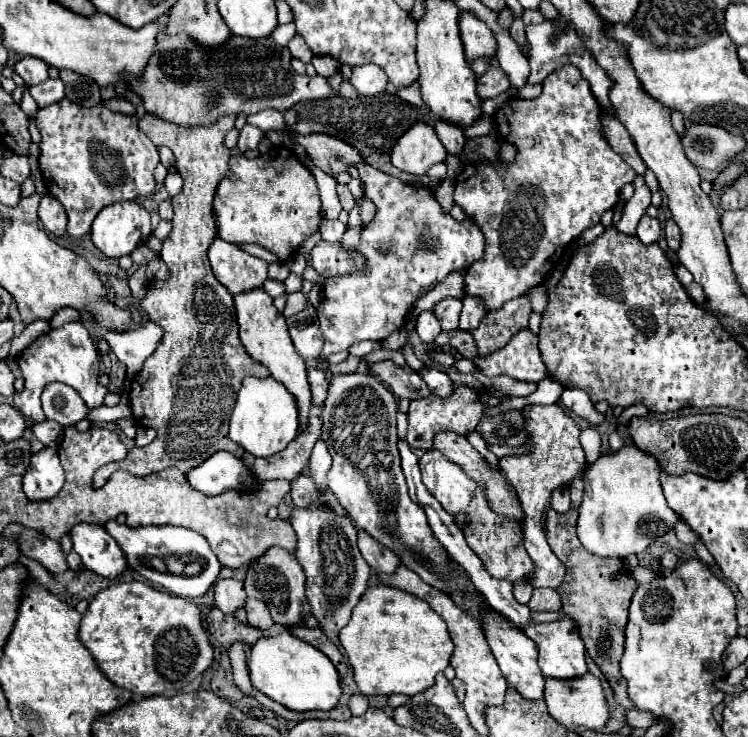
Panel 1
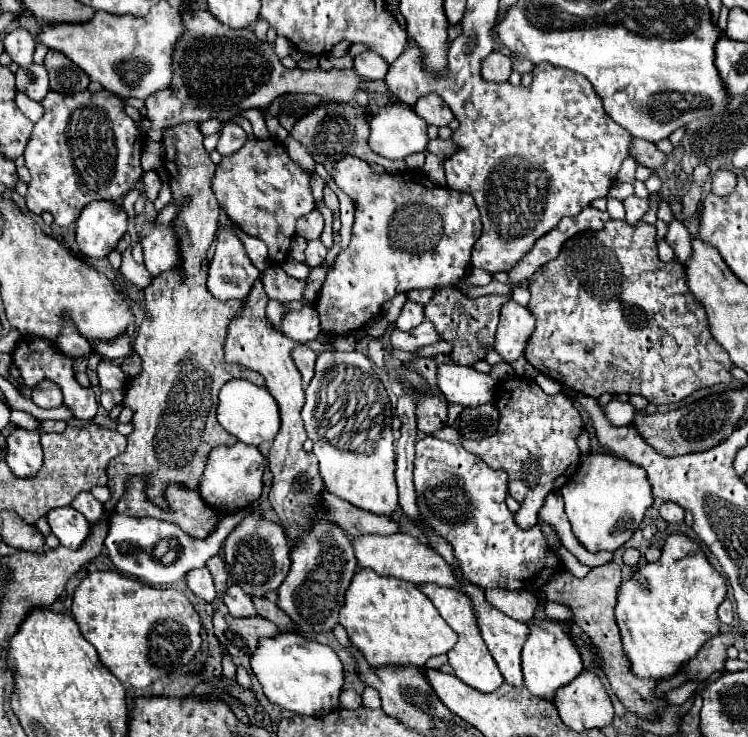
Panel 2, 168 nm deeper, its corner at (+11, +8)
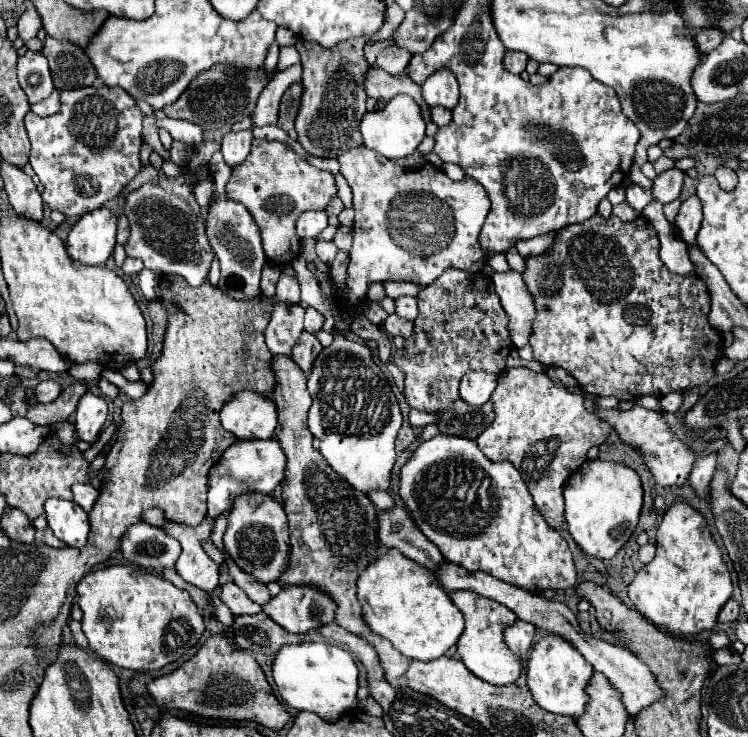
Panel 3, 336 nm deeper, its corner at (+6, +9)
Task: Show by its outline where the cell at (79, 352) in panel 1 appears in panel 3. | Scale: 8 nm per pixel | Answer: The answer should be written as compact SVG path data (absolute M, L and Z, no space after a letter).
M86 393L76 409L76 435L82 441L94 445L98 441L100 429L106 423L106 413L108 413L106 401L92 393Z

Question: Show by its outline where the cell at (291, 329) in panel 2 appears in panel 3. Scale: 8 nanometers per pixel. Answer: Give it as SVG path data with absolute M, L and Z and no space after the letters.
M308 307L306 319L304 319L304 329L308 333L318 333L318 331L322 331L322 325L324 325L324 315L320 311L316 311L314 307Z

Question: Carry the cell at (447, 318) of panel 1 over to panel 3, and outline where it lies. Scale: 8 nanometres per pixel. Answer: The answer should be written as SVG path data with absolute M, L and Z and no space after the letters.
M386 281L384 283L384 293L392 299L396 297L402 297L402 295L412 295L416 297L420 291L420 285L414 285L414 283L406 283L406 281Z

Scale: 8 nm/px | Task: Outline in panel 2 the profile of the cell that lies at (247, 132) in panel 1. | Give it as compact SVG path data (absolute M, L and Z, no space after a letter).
M227 122L223 128L221 128L221 138L219 138L219 144L217 144L217 150L221 156L227 156L231 152L237 152L247 140L247 134L245 130L239 126L239 124L233 124L233 122Z

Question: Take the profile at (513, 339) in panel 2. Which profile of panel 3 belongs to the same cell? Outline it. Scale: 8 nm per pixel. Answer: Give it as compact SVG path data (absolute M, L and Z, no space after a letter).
M508 269L506 273L494 273L492 281L510 319L512 343L516 349L520 349L528 343L528 337L532 333L532 321L536 315L534 301L524 285L522 275L514 269Z

